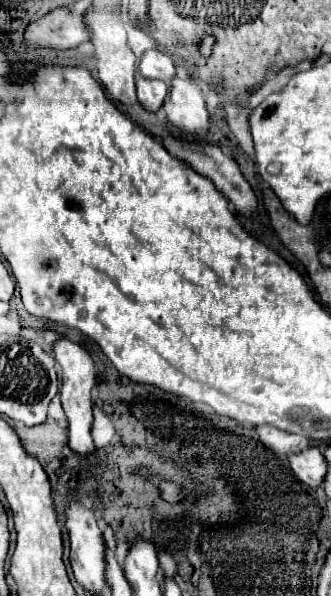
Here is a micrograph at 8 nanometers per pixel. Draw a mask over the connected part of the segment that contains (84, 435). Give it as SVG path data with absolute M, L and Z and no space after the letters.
M59 338L57 342L53 342L53 356L57 360L57 364L61 366L61 404L63 410L67 414L69 420L69 446L85 456L91 454L91 450L95 450L93 446L93 438L91 438L91 422L93 422L93 400L91 400L91 390L95 386L95 378L97 378L97 368L91 360L91 356L87 354L87 350L83 346L79 346L77 342L71 342L69 338Z

